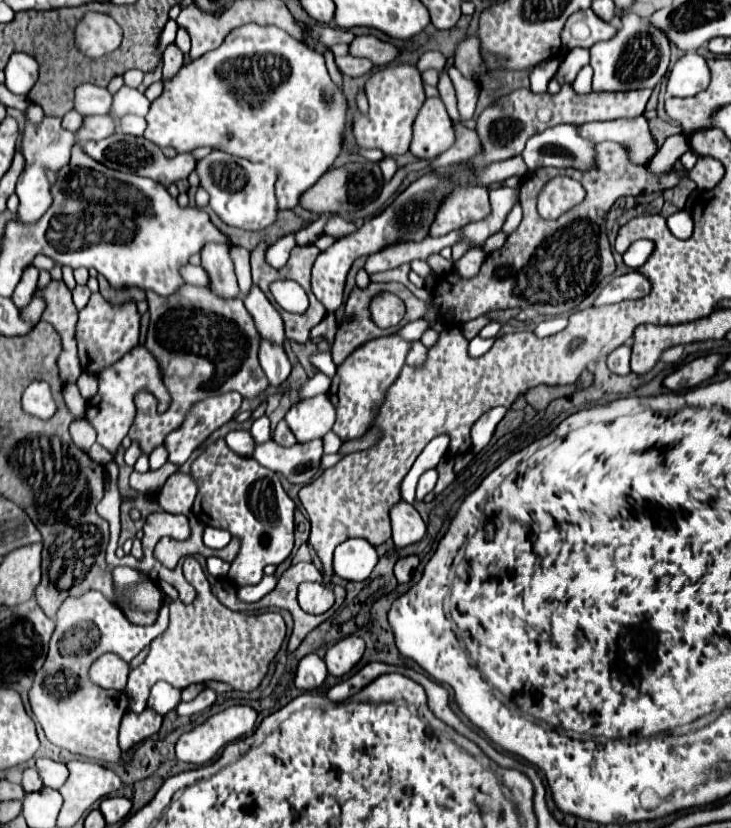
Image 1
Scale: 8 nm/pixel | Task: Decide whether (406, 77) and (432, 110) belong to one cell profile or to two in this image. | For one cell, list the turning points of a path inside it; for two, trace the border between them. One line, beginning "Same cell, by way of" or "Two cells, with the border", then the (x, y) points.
Two cells, with the border (409, 155), (410, 144), (413, 138), (413, 123), (415, 123), (415, 119), (417, 118), (417, 115), (419, 114), (421, 107), (423, 107), (426, 98)

